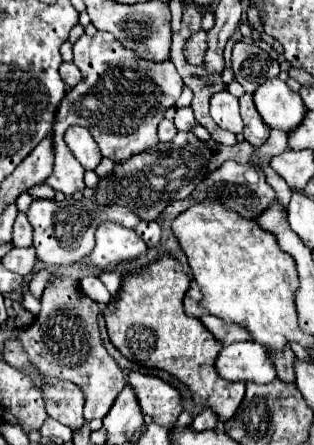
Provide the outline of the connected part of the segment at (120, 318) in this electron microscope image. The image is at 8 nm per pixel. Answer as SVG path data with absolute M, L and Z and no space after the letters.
M169 254L141 270L123 274L117 296L111 298L103 312L109 340L131 362L167 370L193 392L197 404L203 408L209 406L221 420L229 420L245 396L245 384L223 380L217 374L215 358L221 352L221 344L201 324L201 320L189 318L183 310L183 296L189 282L189 274L185 274L179 260Z

